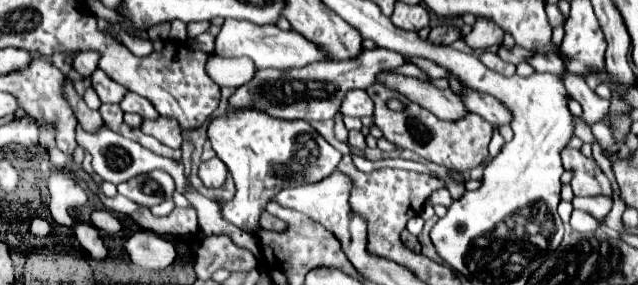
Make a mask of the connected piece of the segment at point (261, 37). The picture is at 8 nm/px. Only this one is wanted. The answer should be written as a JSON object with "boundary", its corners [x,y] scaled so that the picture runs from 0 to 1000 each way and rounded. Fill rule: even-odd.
{"boundary":[[[356,63],[350,77],[343,119],[337,126],[337,175],[334,182],[343,196],[353,196],[353,204],[387,196],[400,218],[403,239],[434,239],[434,246],[472,239],[484,218],[509,211],[506,189],[497,175],[497,161],[491,161],[491,147],[478,140],[472,119],[466,119],[459,105],[444,112],[434,91],[397,91],[397,77],[362,70],[362,63]]]}

